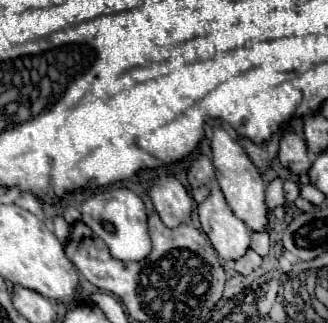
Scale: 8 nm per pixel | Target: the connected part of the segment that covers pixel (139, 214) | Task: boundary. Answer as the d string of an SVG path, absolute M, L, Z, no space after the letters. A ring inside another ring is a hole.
M126 187L108 189L104 193L96 193L80 203L82 221L104 239L110 249L110 255L120 261L140 261L150 251L150 235L146 229L146 211L142 199Z

